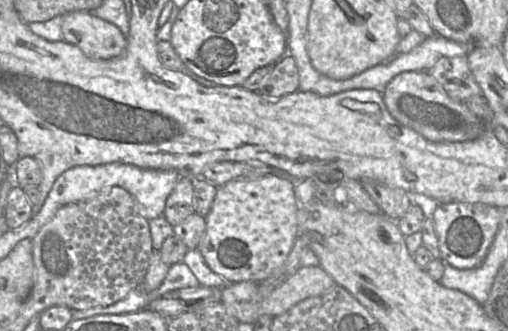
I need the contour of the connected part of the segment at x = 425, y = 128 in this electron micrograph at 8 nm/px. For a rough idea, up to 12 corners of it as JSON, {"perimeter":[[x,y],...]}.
{"perimeter":[[427,71],[382,93],[400,124],[431,142],[481,136],[484,122]]}

